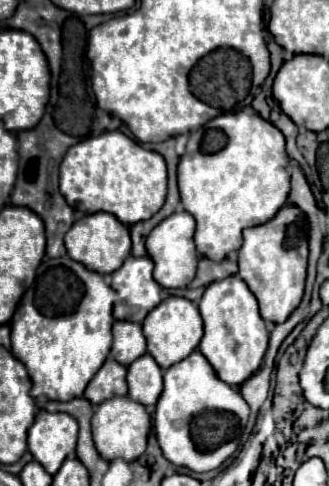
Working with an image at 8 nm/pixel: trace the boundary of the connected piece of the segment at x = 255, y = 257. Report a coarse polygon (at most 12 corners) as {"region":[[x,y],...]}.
{"region":[[284,206],[244,230],[238,276],[266,322],[302,300],[308,244],[286,248],[300,220]]}

